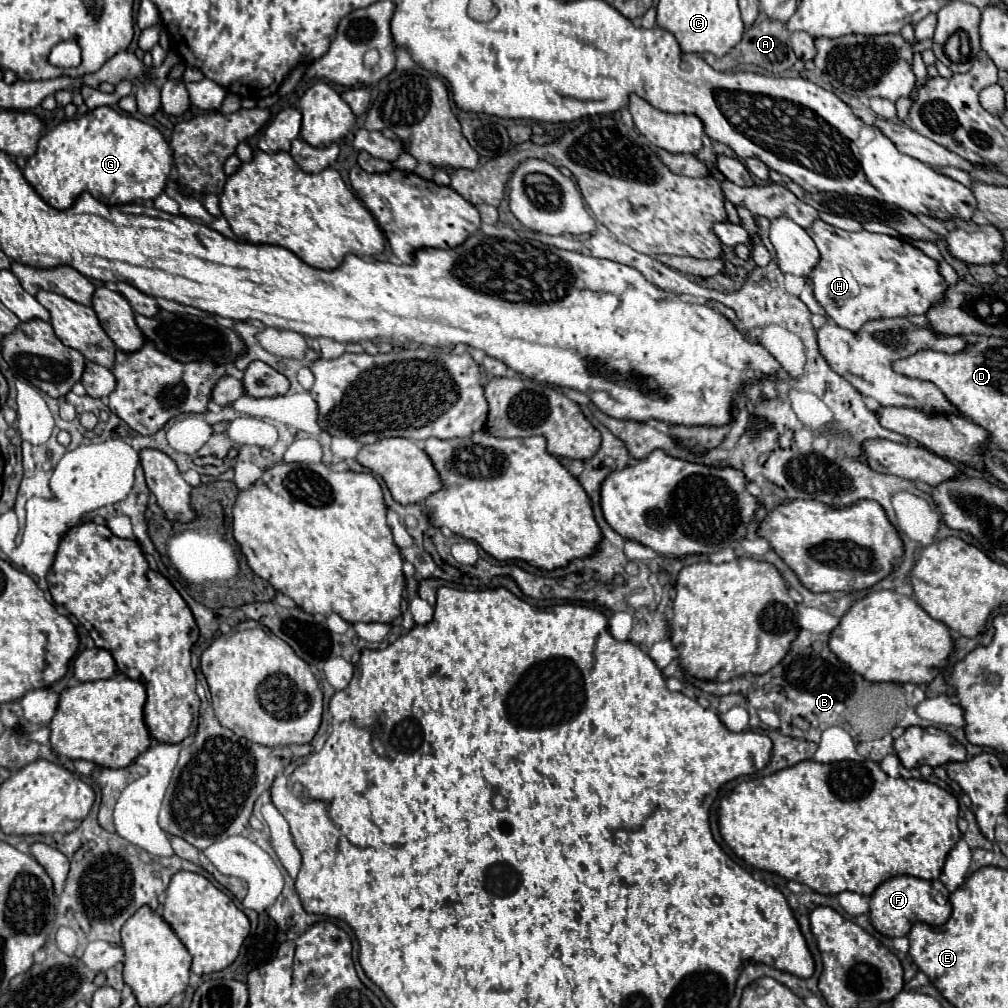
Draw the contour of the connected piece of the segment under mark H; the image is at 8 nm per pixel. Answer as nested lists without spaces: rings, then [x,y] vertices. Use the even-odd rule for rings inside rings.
[[[816,220],[808,228],[808,234],[820,250],[820,262],[808,274],[814,284],[814,298],[838,326],[848,328],[852,332],[856,332],[868,320],[876,320],[876,318],[926,314],[926,308],[930,308],[934,300],[942,300],[942,292],[946,292],[948,288],[946,280],[940,274],[938,262],[928,258],[922,250],[914,248],[912,244],[900,238],[892,238],[888,234],[872,234],[866,230],[846,232],[822,220]]]

